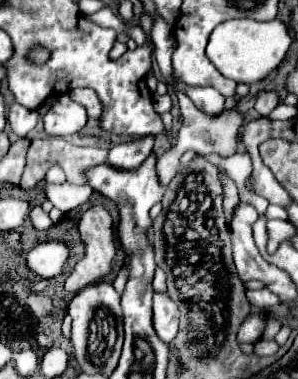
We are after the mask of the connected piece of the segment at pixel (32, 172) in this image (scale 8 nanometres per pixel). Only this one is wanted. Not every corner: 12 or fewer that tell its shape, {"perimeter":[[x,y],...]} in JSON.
{"perimeter":[[63,138],[31,140],[21,188],[33,188],[57,162],[67,180],[105,164],[107,150]]}

